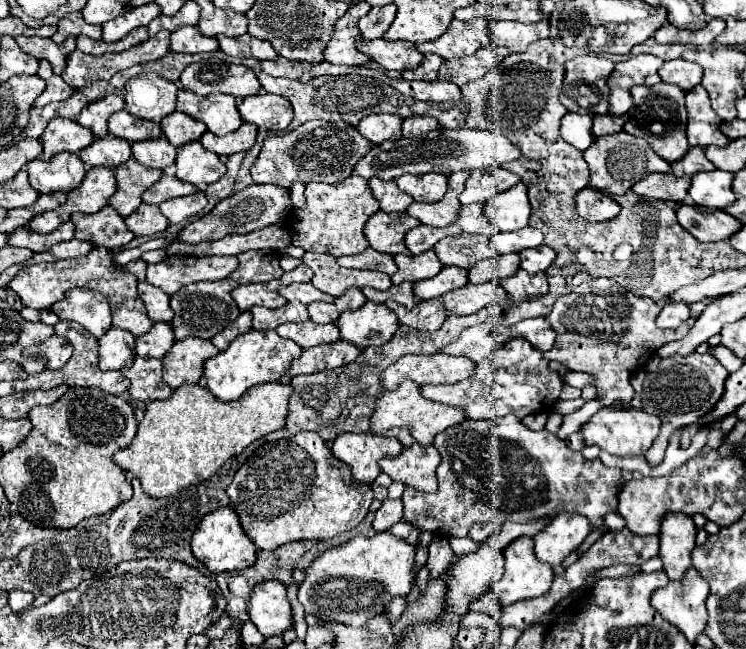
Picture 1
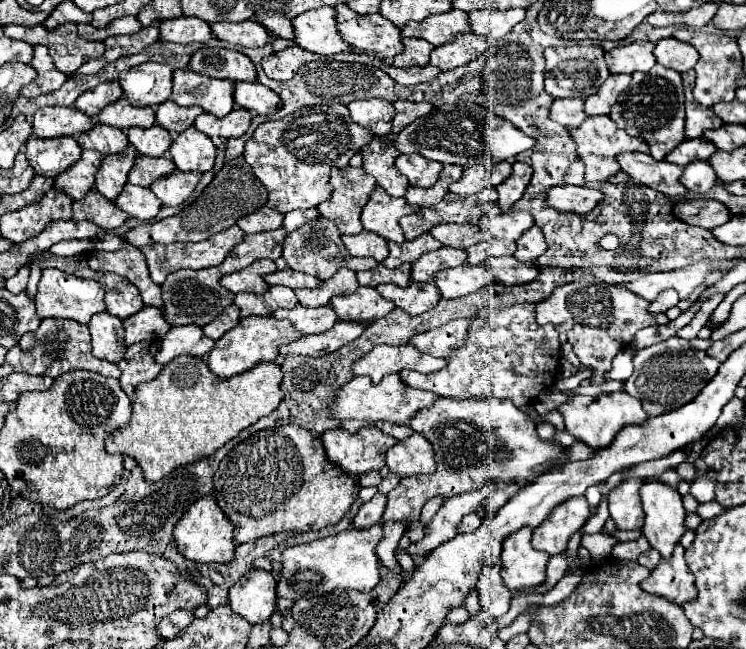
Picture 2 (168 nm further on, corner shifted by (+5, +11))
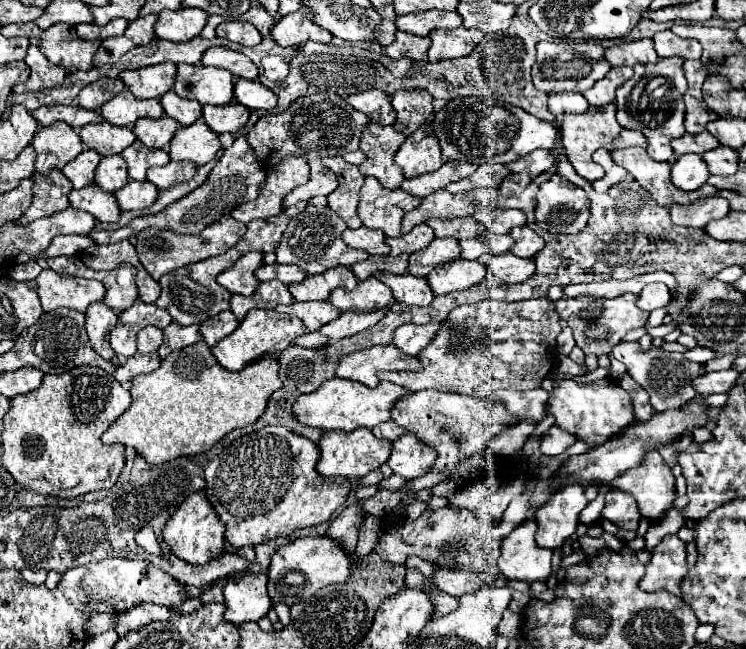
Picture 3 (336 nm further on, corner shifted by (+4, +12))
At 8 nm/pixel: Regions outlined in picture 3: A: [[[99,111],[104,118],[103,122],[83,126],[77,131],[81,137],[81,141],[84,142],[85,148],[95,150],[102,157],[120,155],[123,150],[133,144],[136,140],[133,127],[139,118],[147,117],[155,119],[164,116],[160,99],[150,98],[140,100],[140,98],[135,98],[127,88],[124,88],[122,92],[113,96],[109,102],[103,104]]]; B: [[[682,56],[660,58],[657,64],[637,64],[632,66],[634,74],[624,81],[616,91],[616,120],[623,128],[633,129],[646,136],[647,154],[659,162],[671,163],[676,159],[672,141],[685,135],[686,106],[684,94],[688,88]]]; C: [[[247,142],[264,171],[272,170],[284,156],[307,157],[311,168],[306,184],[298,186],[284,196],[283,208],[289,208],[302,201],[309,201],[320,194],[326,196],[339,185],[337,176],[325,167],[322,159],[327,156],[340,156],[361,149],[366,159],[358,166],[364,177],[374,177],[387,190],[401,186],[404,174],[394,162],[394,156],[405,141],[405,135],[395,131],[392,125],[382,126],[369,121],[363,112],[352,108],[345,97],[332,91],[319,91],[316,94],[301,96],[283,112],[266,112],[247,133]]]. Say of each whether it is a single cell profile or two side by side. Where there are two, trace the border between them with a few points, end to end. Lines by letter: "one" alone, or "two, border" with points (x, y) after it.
A: two, border (104, 121), (118, 125), (132, 128)
B: one
C: two, border (370, 121), (362, 129), (359, 138), (360, 148)

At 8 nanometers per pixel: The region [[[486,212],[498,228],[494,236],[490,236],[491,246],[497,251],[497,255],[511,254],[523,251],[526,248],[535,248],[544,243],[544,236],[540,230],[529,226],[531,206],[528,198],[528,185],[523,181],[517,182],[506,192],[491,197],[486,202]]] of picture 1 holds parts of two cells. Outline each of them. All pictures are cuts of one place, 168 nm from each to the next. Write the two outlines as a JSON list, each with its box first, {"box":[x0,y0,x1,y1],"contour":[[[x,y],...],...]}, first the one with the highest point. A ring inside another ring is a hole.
[{"box":[486,181,531,232],"contour":[[[520,181],[506,192],[491,197],[486,202],[486,212],[498,231],[514,232],[527,227],[531,214],[528,185]]]},{"box":[490,225,544,255],"contour":[[[528,225],[514,232],[498,231],[494,236],[490,236],[490,241],[497,255],[501,255],[518,253],[526,248],[535,248],[544,243],[544,236],[540,230]]]}]

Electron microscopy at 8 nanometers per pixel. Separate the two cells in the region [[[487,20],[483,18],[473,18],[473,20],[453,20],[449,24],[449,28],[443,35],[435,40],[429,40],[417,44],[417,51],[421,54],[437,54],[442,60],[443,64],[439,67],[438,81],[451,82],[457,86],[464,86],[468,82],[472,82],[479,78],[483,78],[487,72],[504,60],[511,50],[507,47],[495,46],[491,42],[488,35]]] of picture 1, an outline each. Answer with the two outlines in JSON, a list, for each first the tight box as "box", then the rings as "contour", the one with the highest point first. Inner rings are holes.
[{"box":[417,20,492,61],"contour":[[[453,20],[443,35],[435,40],[417,44],[421,54],[437,54],[444,61],[472,56],[482,46],[492,44],[487,20]]]},{"box":[438,43,510,86],"contour":[[[493,43],[482,46],[472,56],[444,61],[439,67],[438,81],[464,86],[468,82],[483,78],[510,53],[509,48],[495,46]]]}]

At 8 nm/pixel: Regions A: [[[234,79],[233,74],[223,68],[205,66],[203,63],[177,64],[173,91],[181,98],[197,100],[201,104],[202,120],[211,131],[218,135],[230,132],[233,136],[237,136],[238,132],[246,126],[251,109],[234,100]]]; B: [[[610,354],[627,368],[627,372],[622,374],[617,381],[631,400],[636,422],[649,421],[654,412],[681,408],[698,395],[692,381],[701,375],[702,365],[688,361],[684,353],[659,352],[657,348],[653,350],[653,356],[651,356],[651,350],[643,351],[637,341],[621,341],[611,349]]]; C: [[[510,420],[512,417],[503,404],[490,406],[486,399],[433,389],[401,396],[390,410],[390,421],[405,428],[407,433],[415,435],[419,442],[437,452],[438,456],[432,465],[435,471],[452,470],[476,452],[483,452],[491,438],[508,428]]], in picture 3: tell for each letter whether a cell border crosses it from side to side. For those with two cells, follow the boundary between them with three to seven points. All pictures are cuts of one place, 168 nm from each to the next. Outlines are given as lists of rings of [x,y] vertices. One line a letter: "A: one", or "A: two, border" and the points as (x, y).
A: two, border (233, 99), (231, 102), (223, 105), (206, 104), (202, 107)
B: two, border (627, 371), (647, 392), (654, 411)
C: one

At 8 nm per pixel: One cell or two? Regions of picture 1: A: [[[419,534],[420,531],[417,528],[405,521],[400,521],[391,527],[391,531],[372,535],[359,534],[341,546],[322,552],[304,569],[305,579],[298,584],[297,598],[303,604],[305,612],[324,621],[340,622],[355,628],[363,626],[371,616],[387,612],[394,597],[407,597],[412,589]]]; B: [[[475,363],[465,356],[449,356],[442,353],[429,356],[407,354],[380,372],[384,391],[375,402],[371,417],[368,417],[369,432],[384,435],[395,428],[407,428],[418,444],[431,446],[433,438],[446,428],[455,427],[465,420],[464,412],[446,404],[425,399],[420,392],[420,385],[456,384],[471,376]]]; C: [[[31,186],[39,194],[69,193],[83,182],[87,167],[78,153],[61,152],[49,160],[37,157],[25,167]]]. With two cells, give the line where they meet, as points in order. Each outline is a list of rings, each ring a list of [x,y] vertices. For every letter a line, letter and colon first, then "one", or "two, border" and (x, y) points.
A: two, border (389, 531), (396, 537), (404, 539), (415, 549)
B: two, border (420, 384), (411, 379), (403, 379), (394, 388), (384, 390)
C: one

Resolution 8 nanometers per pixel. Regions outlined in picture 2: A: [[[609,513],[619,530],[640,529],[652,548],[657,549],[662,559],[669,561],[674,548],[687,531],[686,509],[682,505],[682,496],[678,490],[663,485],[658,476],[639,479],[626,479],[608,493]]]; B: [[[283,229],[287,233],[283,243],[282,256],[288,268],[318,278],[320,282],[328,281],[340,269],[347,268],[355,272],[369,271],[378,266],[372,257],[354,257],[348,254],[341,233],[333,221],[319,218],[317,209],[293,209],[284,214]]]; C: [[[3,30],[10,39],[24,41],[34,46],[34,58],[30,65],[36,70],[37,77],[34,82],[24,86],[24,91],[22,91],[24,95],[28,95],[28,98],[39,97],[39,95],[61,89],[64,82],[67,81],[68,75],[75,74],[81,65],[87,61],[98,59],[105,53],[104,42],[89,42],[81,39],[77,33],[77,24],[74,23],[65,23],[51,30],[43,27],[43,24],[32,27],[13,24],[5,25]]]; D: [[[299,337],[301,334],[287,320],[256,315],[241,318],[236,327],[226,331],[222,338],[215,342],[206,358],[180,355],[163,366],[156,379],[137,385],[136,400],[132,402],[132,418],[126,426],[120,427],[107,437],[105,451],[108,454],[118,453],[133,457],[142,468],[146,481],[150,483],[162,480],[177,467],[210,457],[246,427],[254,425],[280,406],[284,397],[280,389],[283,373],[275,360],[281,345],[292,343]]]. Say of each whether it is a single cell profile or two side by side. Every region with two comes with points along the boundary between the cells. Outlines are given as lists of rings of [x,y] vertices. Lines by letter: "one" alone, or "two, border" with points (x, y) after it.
A: two, border (644, 480), (638, 490), (645, 515), (641, 530)
B: two, border (317, 217), (305, 221), (287, 235)
C: two, border (34, 46), (37, 43), (43, 44), (48, 51), (51, 62), (67, 75)
D: two, border (206, 358), (209, 370), (221, 379), (239, 374), (258, 363), (274, 362)

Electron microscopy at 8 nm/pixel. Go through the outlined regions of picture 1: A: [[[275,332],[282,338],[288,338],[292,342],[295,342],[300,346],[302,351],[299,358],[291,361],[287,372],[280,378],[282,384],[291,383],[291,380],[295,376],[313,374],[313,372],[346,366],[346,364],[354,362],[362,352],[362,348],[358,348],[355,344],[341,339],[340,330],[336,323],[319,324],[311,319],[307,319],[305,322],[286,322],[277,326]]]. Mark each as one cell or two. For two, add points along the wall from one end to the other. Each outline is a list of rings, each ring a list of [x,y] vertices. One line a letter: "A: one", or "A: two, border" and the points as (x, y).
A: two, border (340, 339), (330, 343), (320, 343), (301, 350)

